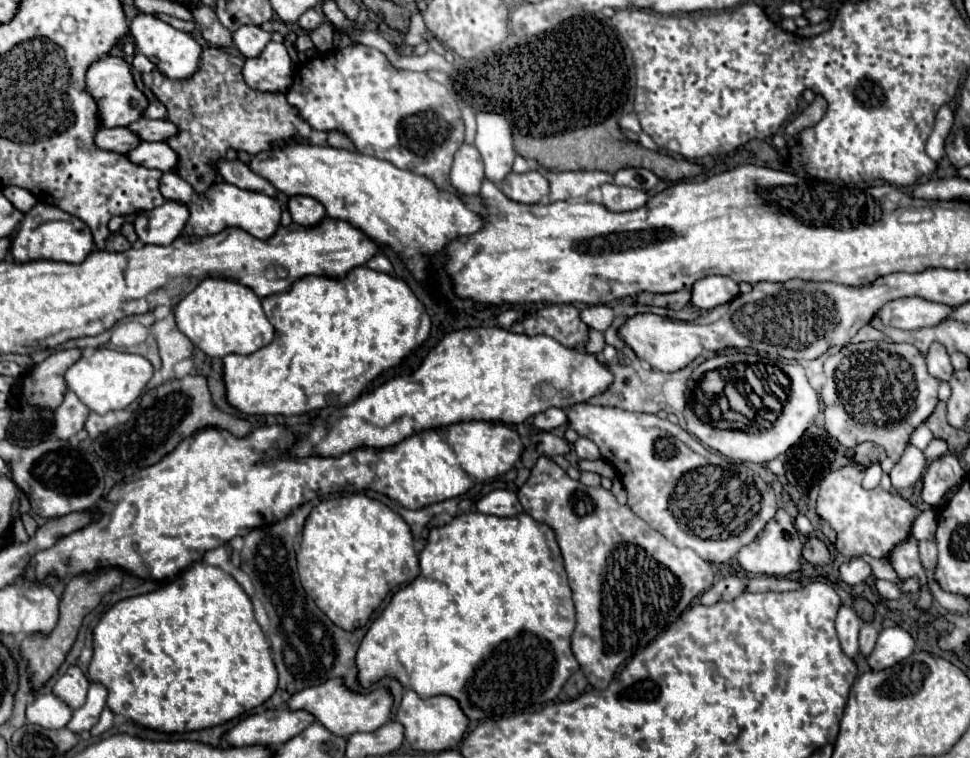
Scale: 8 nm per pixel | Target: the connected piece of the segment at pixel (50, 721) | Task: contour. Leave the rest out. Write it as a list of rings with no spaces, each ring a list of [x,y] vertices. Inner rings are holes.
[[[44,693],[26,707],[26,717],[30,723],[44,729],[62,729],[70,721],[72,709],[54,693]]]

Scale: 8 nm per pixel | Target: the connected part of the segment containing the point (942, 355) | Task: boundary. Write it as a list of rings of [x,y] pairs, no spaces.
[[[936,341],[930,345],[930,349],[926,353],[926,365],[928,365],[930,375],[934,375],[934,377],[938,377],[942,381],[948,381],[952,371],[954,371],[946,347],[942,343],[936,343]]]

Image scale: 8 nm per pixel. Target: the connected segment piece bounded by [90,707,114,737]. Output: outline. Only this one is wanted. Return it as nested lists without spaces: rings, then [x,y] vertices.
[[[106,707],[104,711],[102,711],[102,715],[100,715],[100,721],[90,729],[90,733],[92,733],[92,737],[98,737],[100,733],[104,733],[104,731],[108,731],[110,727],[112,727],[112,723],[114,723],[114,713]]]

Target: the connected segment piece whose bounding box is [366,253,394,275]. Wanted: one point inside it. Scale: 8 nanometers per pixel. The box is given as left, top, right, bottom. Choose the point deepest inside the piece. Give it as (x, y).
(379, 262)

